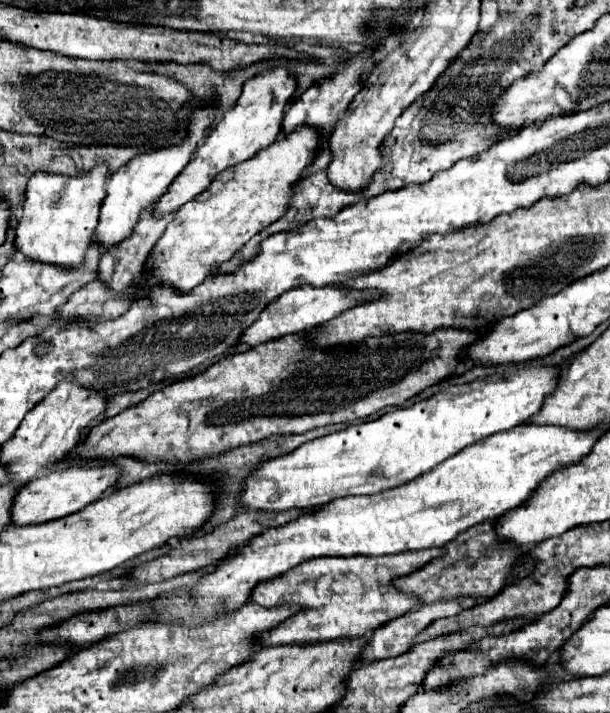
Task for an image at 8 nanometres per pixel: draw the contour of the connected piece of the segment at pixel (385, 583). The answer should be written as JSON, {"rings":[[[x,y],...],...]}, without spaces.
{"rings":[[[428,548],[416,552],[400,552],[392,556],[332,556],[332,558],[316,558],[308,560],[308,564],[300,564],[298,568],[288,570],[282,576],[272,580],[264,580],[252,590],[250,600],[260,606],[280,606],[280,604],[300,604],[308,610],[298,612],[286,622],[278,624],[272,632],[264,632],[264,646],[278,644],[294,644],[294,642],[326,642],[336,638],[368,638],[380,624],[394,620],[410,610],[416,610],[420,604],[412,600],[412,596],[404,596],[404,592],[394,588],[394,580],[406,574],[412,574],[416,568],[422,568],[432,560],[432,556],[440,556],[444,548]]]}

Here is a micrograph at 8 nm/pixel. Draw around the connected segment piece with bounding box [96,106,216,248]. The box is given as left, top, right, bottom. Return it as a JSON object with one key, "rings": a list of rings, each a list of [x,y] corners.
{"rings":[[[214,106],[196,108],[190,114],[188,136],[184,142],[180,142],[178,146],[168,146],[168,148],[138,154],[108,178],[106,198],[100,208],[100,224],[96,228],[96,238],[104,244],[104,248],[118,244],[120,240],[124,240],[132,234],[132,228],[136,226],[140,212],[144,208],[150,208],[168,190],[168,184],[172,184],[172,180],[184,170],[188,160],[192,158],[194,150],[198,148],[198,142],[202,142],[206,138],[206,132],[214,122],[214,114],[216,114]]]}

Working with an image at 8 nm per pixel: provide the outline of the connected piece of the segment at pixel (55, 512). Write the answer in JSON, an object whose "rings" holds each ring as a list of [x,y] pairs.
{"rings":[[[112,464],[102,468],[78,468],[70,466],[60,472],[48,472],[30,484],[26,484],[14,498],[12,506],[12,524],[28,526],[28,524],[44,524],[56,518],[64,518],[72,512],[82,510],[90,502],[100,500],[106,492],[110,492],[120,478],[120,470]]]}

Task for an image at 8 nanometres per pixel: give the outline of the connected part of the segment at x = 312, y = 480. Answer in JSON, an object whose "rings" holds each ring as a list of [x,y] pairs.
{"rings":[[[544,364],[518,366],[510,372],[448,386],[410,408],[398,408],[378,420],[316,438],[286,456],[264,462],[254,476],[248,478],[240,500],[246,508],[256,510],[308,510],[350,494],[376,494],[400,486],[432,470],[462,448],[524,424],[542,408],[544,398],[554,392],[558,378],[560,370]]]}

